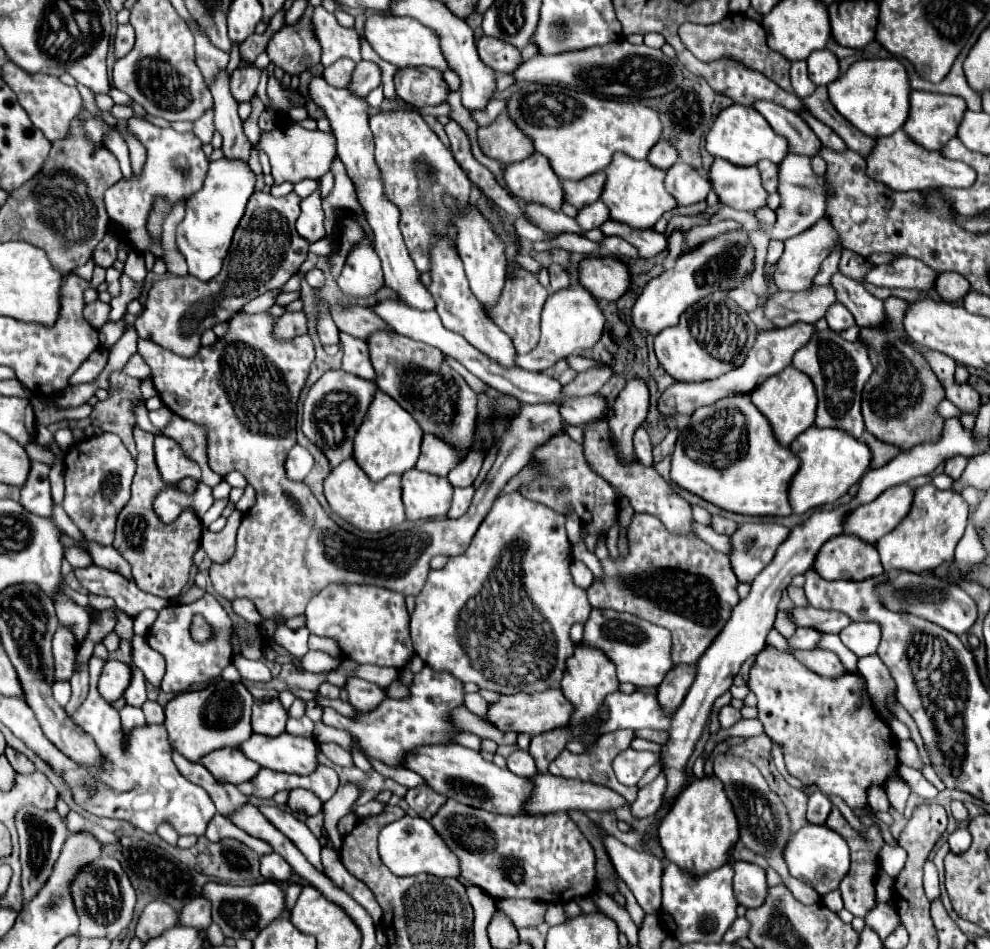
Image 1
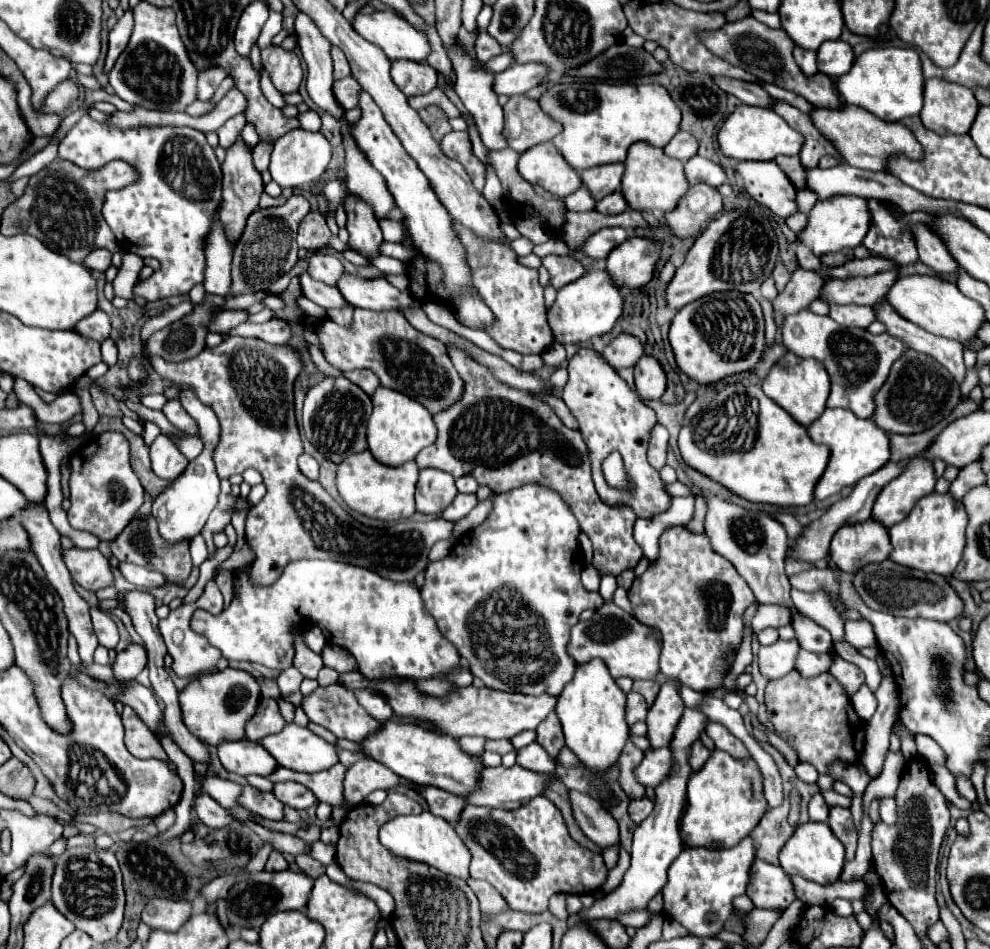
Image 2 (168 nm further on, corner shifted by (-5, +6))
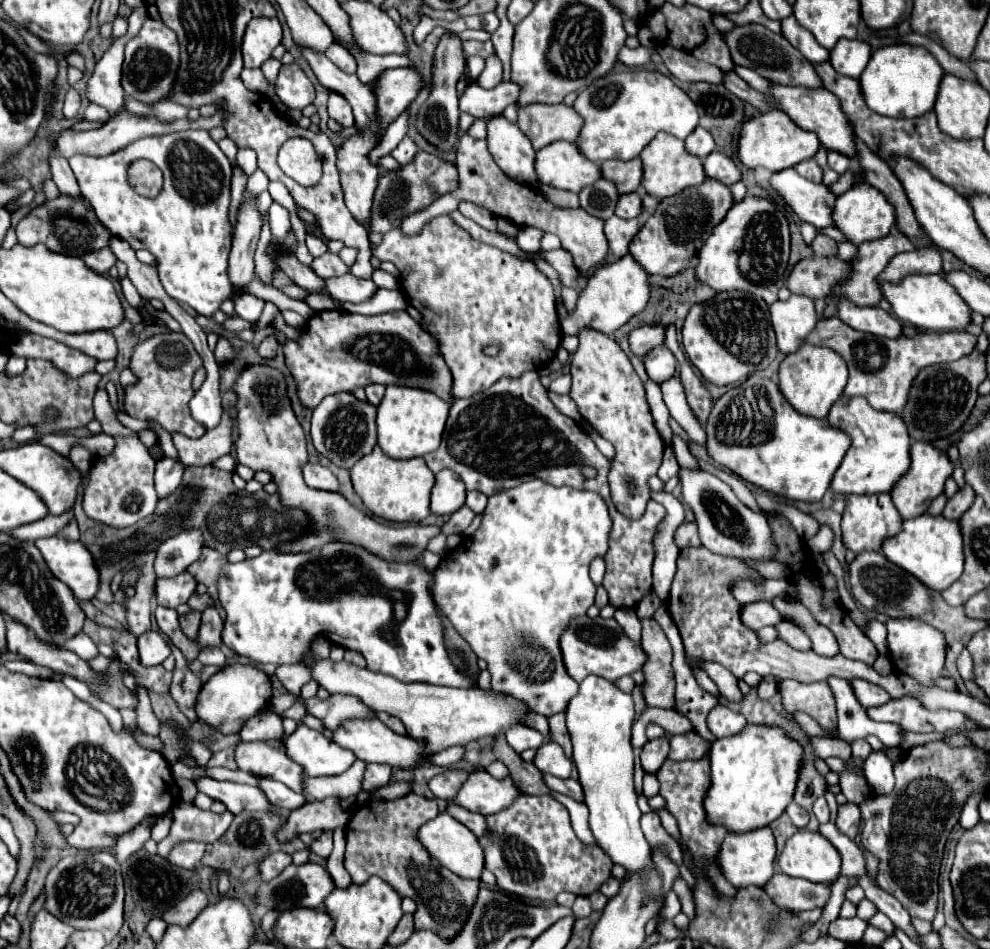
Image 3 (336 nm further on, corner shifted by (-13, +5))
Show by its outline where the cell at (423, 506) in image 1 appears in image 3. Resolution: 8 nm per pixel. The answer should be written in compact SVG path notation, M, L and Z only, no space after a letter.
M438 472L436 484L432 488L432 512L434 514L452 514L464 506L466 488L464 482L454 472Z

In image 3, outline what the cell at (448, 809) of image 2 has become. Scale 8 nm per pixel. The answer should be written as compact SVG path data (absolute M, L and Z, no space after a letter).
M448 802L446 812L448 812L450 816L454 816L458 822L462 822L464 826L468 826L478 838L484 836L484 832L488 830L488 826L486 826L486 818L480 816L480 814L476 814L476 812L468 812L468 810L464 810L464 808L452 804L452 802Z

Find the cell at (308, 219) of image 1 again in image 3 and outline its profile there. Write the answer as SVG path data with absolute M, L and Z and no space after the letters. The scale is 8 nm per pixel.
M308 234L308 236L306 236L306 246L308 246L308 250L310 250L310 254L312 254L314 258L322 256L322 254L328 250L324 238L322 238L322 236L316 236L316 234Z

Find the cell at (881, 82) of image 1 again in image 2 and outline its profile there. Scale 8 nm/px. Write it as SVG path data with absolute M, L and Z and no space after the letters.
M904 47L868 49L854 61L852 69L846 75L838 77L836 85L844 103L864 107L866 111L872 111L872 115L888 123L914 117L922 109L922 89L924 89L922 63L914 49Z

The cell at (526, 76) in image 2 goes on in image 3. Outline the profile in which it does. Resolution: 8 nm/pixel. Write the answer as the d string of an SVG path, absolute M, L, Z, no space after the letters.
M500 82L492 90L470 84L466 92L460 96L460 112L466 112L476 120L488 120L490 116L500 116L506 106L516 104L518 92L520 88L514 82Z

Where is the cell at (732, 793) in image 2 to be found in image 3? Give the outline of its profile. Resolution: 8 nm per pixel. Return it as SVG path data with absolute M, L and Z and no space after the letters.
M748 724L736 736L716 740L710 752L712 786L704 800L708 822L720 824L728 832L750 832L768 826L794 798L802 756L802 746L780 726Z

